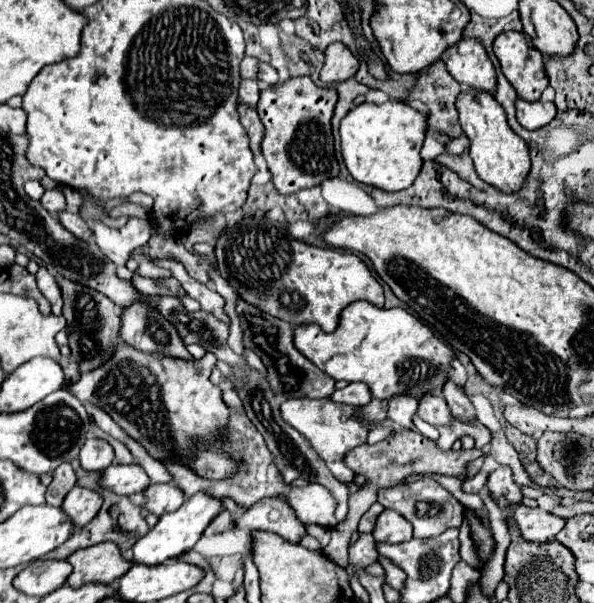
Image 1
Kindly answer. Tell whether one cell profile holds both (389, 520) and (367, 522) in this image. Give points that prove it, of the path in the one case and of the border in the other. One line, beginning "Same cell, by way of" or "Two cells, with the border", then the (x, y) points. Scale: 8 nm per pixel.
Two cells, with the border (373, 534), (378, 517), (385, 511), (385, 509)

